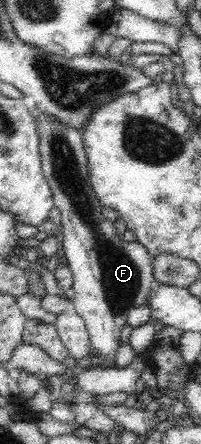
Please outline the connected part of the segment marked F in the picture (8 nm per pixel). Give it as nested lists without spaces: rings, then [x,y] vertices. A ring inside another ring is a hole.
[[[34,109],[35,119],[37,119],[37,129],[39,130],[41,161],[46,176],[46,181],[50,184],[55,206],[61,211],[64,228],[64,239],[62,239],[63,252],[67,258],[67,264],[73,275],[71,287],[74,311],[78,312],[86,322],[86,327],[90,336],[90,343],[94,353],[101,358],[104,368],[116,368],[115,357],[118,347],[121,346],[120,333],[122,325],[126,324],[126,317],[130,309],[140,307],[149,297],[150,287],[152,287],[153,261],[152,256],[144,245],[134,241],[127,243],[123,237],[118,235],[113,222],[102,216],[103,205],[92,189],[92,184],[88,180],[89,168],[87,154],[84,148],[82,131],[68,128],[60,122],[56,122],[52,116],[44,114],[42,110]]]

